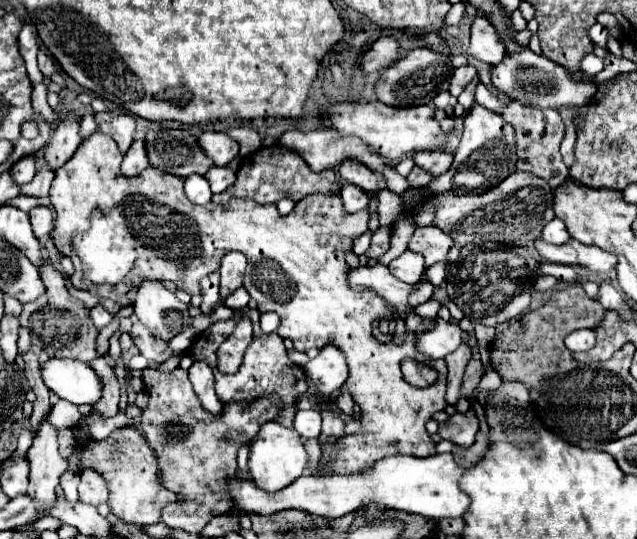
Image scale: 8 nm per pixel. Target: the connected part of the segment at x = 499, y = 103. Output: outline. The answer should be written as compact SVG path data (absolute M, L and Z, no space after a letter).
M479 83L475 90L475 101L485 108L501 114L509 104L507 98L503 96L492 95L483 83Z

